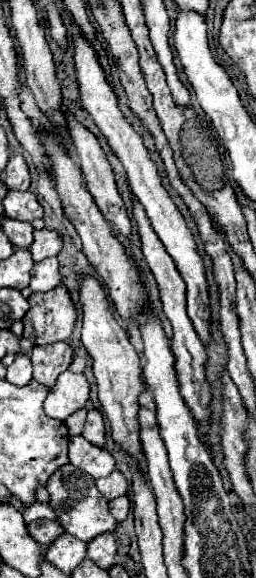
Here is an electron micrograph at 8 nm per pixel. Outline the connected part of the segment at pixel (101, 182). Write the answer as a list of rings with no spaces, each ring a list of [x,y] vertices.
[[[67,112],[67,124],[69,124],[69,132],[71,132],[71,146],[73,146],[73,152],[75,152],[77,160],[79,160],[77,164],[79,164],[79,168],[81,168],[85,180],[87,180],[87,190],[89,190],[89,194],[93,196],[93,200],[95,200],[97,208],[101,210],[101,214],[105,216],[105,220],[111,222],[111,224],[115,226],[115,230],[117,230],[125,240],[129,240],[129,238],[131,238],[131,220],[129,220],[129,214],[127,214],[127,210],[125,210],[125,204],[123,204],[123,200],[121,200],[121,194],[117,192],[115,178],[113,178],[113,170],[111,170],[111,166],[109,166],[109,162],[107,162],[107,158],[105,158],[105,152],[103,152],[101,146],[99,146],[99,140],[97,140],[85,126],[81,126],[81,124],[75,120],[75,116],[69,114],[69,112]]]

